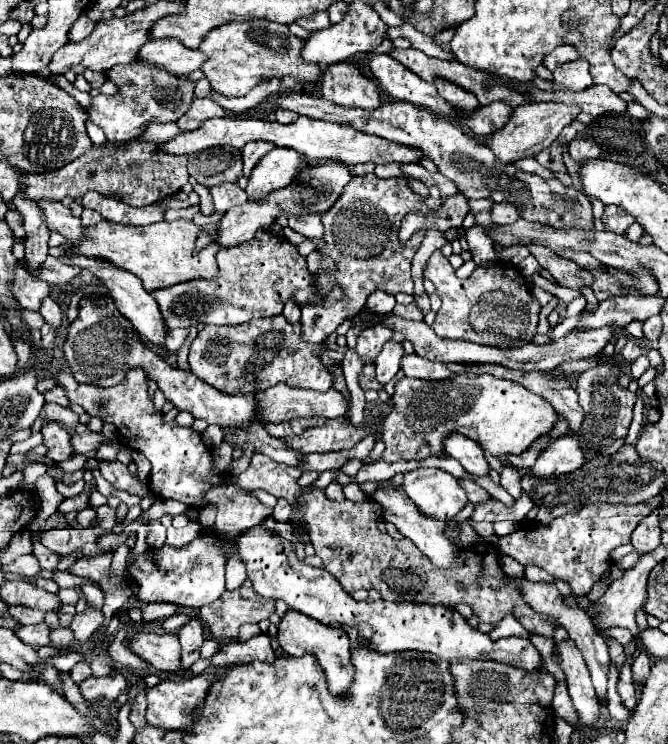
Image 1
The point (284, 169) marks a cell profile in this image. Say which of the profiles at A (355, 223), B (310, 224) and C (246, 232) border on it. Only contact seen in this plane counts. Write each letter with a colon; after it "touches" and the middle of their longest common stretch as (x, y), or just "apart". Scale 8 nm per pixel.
A: apart
B: apart
C: touches (280, 187)

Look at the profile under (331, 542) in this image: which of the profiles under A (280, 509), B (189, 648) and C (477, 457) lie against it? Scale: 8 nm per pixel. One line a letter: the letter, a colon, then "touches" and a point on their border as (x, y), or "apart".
A: touches (288, 502)
B: apart
C: apart

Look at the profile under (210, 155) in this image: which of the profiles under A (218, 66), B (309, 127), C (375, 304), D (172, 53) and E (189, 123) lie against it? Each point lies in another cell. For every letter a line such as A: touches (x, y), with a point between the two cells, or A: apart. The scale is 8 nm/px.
A: apart
B: touches (215, 146)
C: apart
D: apart
E: apart

